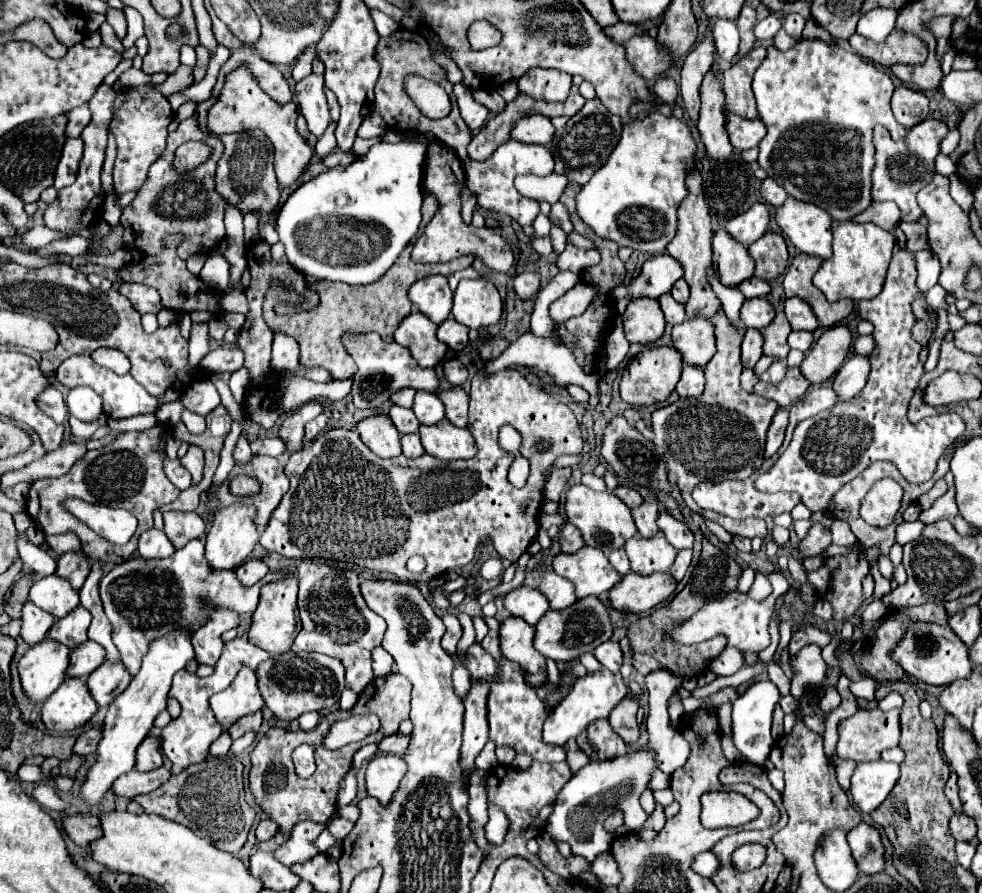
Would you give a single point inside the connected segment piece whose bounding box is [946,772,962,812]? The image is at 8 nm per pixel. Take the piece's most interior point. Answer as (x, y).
(952, 787)

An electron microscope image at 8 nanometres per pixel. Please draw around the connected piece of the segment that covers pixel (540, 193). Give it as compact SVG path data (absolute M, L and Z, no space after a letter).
M552 172L550 176L518 176L516 178L516 188L524 196L530 196L536 200L546 200L550 204L558 202L566 184L568 184L568 178L562 174L556 174L556 172Z

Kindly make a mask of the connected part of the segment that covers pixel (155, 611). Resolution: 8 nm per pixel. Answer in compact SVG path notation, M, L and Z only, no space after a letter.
M190 540L170 558L144 560L136 556L114 566L100 582L100 596L104 602L104 612L114 628L112 640L122 654L122 664L132 676L136 676L142 656L148 652L154 640L178 628L196 632L208 622L214 608L226 608L238 614L254 612L258 604L258 590L264 584L280 580L288 574L290 570L272 570L262 582L254 584L252 588L244 588L240 586L234 572L218 572L216 568L210 568L210 564L206 564L202 540Z

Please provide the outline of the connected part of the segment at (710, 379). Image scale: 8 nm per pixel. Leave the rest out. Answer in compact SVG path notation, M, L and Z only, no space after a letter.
M718 310L718 316L708 318L714 326L716 334L716 354L706 364L706 388L704 394L698 398L682 398L674 404L662 406L652 414L652 428L654 428L654 444L662 452L668 470L678 476L678 490L686 502L686 506L692 512L698 512L700 516L718 522L734 536L746 536L746 538L766 538L768 528L764 520L732 520L724 518L716 512L700 510L698 504L694 504L690 492L696 488L698 482L704 480L726 480L736 478L744 480L752 472L756 472L764 462L764 442L766 442L766 430L772 422L772 416L778 410L778 404L774 400L762 398L758 394L750 394L742 390L740 386L740 342L744 338L746 326L736 328L730 324L724 310Z

